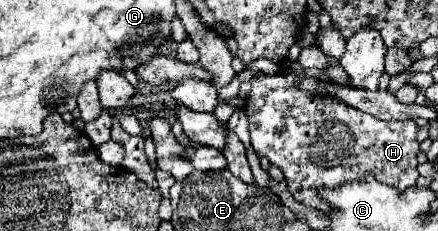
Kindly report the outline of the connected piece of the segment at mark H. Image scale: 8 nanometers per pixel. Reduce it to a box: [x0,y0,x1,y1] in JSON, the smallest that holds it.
[243,72,419,214]

